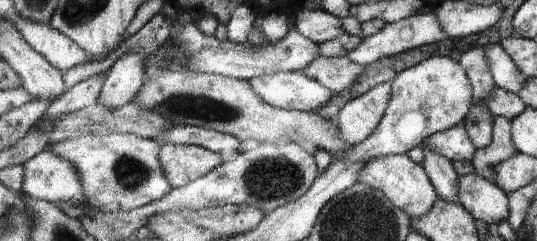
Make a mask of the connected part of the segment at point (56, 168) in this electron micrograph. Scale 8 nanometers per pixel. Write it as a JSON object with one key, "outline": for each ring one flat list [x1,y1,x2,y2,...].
{"outline":[[51,148,44,149,42,153,30,159,30,161,23,163,23,165,25,174,24,183,22,183,22,192,30,195,32,199,53,204,76,202,76,205,82,205,84,211,86,211,82,217,102,213,100,209,94,209,90,205,90,199,86,199,86,191,82,187,82,175,78,175,78,167,74,167,74,163,62,159,56,151,52,151]]}

